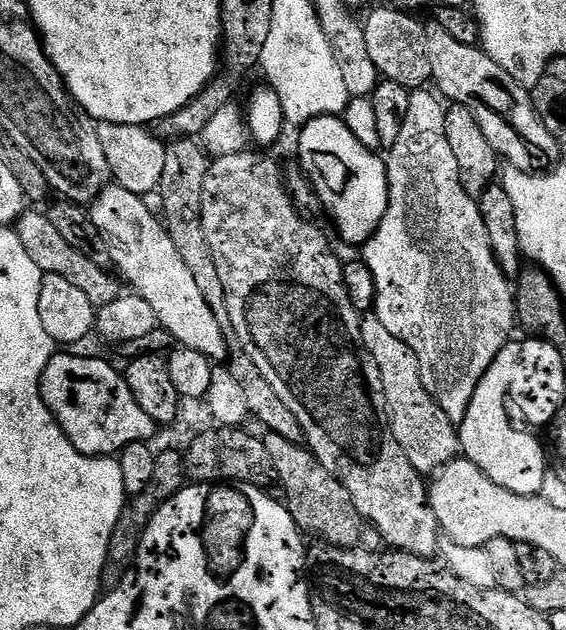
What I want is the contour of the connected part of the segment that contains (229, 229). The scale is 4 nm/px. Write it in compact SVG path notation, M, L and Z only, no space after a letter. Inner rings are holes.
M244 151L239 154L225 155L224 158L216 157L207 166L205 175L205 191L201 195L201 211L203 212L203 226L205 227L205 239L209 239L209 251L213 251L213 263L217 263L217 272L221 275L221 287L225 287L225 303L231 320L231 333L236 337L238 348L245 350L249 359L257 363L257 371L277 391L278 397L297 415L297 423L303 428L303 441L312 455L349 491L353 499L353 507L362 515L368 526L375 525L377 532L383 536L384 546L392 550L417 555L418 557L434 558L439 553L441 530L437 523L437 515L431 510L429 489L425 484L424 474L418 473L405 459L405 451L397 443L397 439L391 430L391 422L387 420L387 404L385 403L385 391L381 387L381 371L377 371L377 363L373 363L373 355L363 345L361 335L361 313L355 309L349 291L343 283L344 262L335 258L327 237L311 221L306 221L304 214L287 192L287 183L284 170L279 170L279 165L271 157L262 157L259 153Z

